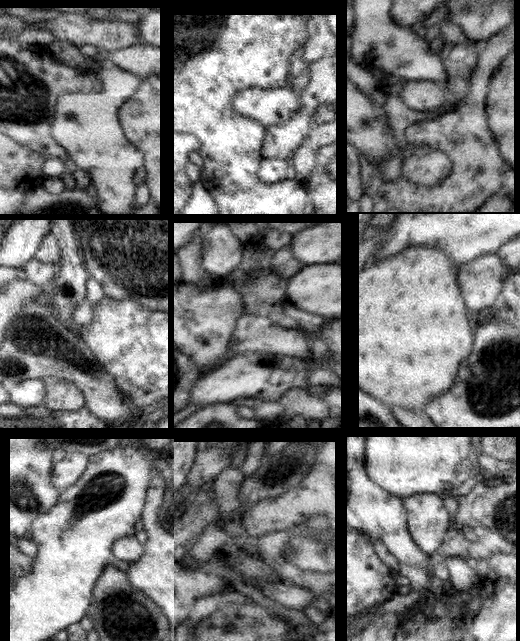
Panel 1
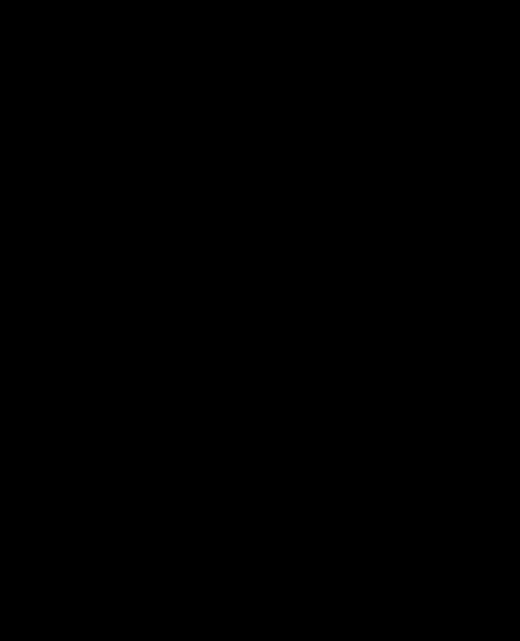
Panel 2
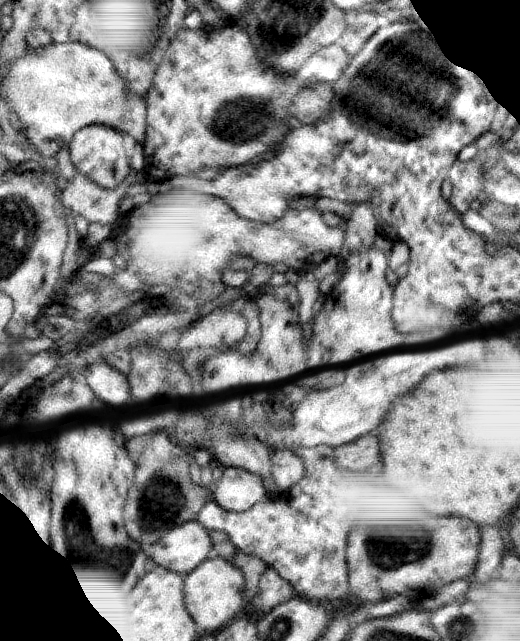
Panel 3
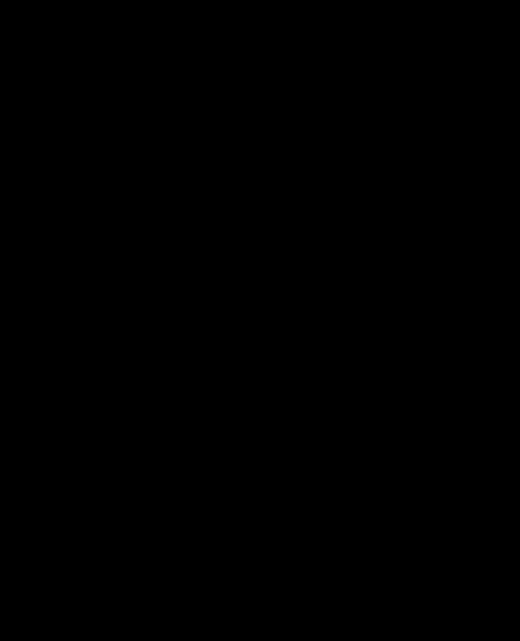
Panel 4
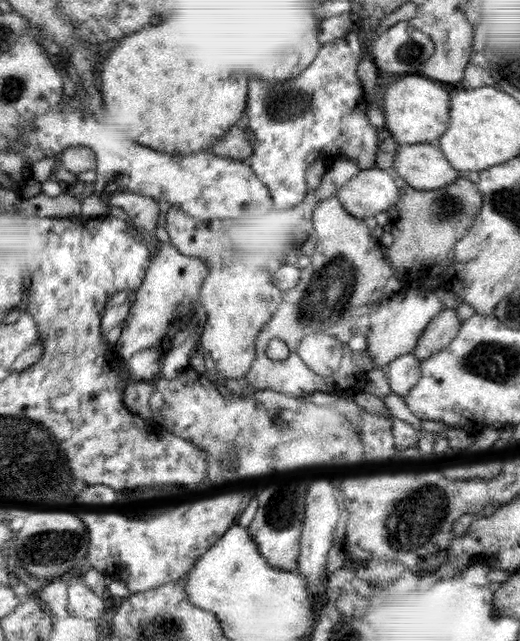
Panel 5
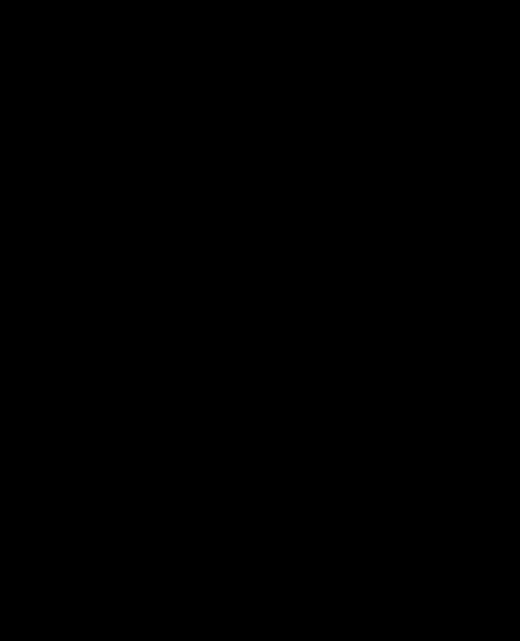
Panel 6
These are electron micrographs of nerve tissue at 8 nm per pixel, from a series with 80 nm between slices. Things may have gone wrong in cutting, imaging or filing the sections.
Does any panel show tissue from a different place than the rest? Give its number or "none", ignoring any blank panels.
none

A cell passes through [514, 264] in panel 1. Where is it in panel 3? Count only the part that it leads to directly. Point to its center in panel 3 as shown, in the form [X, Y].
[285, 470]

